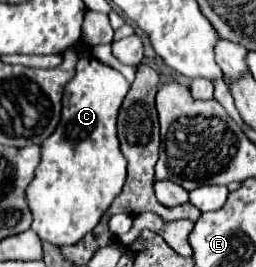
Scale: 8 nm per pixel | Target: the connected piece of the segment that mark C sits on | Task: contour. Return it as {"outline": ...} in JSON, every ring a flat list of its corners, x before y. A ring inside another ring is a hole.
{"outline":[[83,52,73,80,65,86,63,112,57,130,41,144,43,158,27,188,33,230,55,246,69,246,91,232,111,202,119,196,127,162,117,140,117,110,129,92,129,82,117,70]]}

